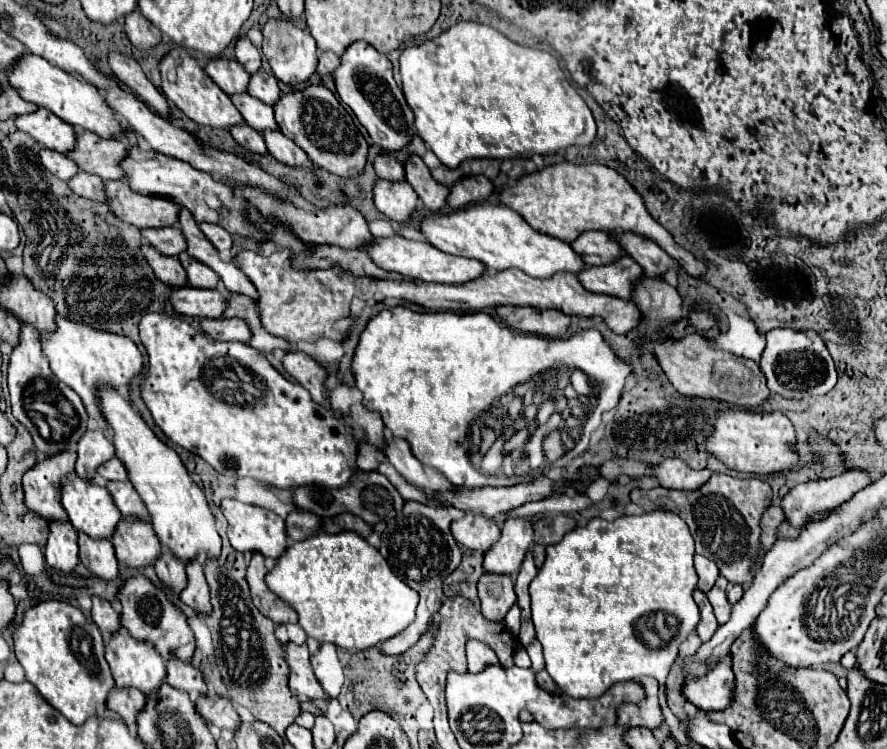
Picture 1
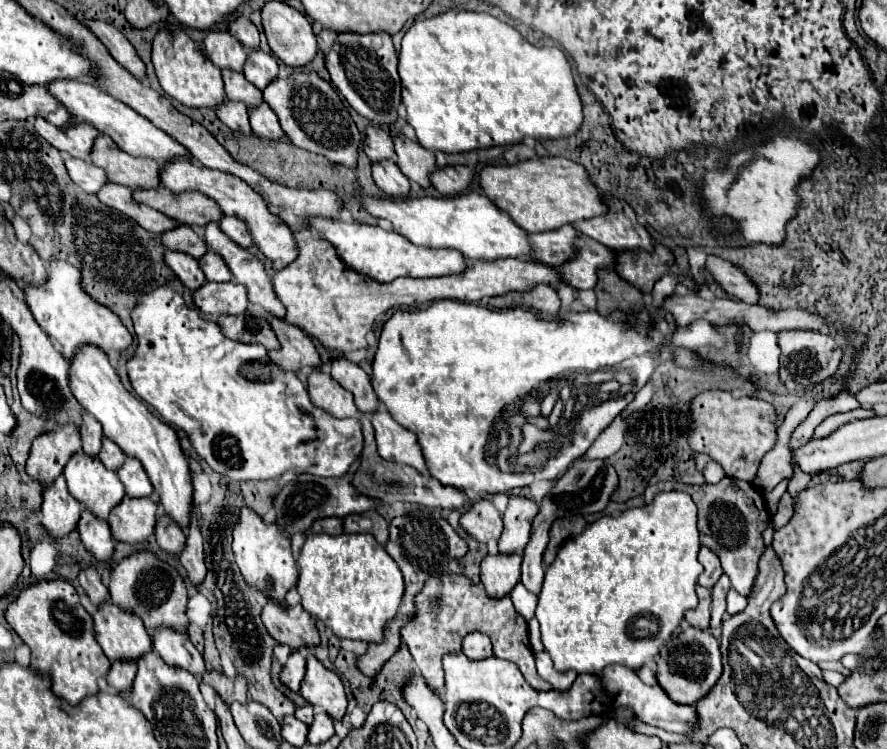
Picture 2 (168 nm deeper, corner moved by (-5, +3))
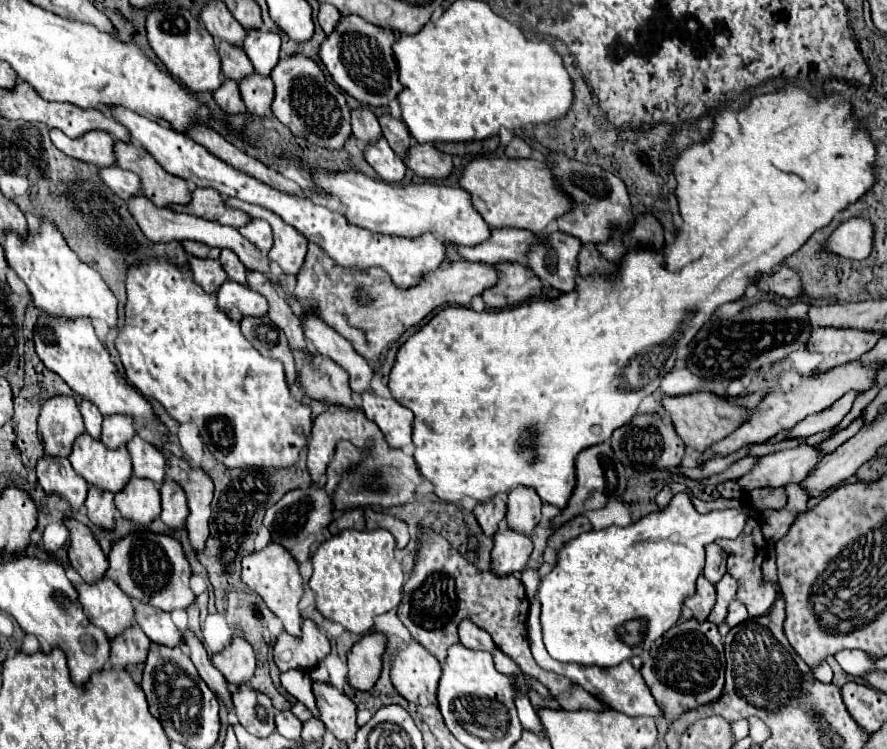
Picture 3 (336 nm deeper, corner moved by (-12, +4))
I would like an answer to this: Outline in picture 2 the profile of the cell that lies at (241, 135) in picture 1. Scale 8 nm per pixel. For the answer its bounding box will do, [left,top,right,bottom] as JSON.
[216,102,252,134]

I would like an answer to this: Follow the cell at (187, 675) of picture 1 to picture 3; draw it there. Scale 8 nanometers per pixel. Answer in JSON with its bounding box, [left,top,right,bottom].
[133,601,183,647]

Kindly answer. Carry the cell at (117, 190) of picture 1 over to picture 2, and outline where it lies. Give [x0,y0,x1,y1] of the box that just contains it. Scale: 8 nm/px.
[132,188,220,228]

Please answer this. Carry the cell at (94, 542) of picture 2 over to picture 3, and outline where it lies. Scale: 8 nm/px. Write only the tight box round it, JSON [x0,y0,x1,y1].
[85,485,115,529]

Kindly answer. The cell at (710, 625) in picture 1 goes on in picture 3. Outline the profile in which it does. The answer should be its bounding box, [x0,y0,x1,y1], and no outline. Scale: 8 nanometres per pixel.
[683,575,715,621]

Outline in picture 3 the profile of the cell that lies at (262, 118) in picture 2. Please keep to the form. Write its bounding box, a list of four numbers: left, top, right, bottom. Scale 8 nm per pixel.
[239,73,273,117]

